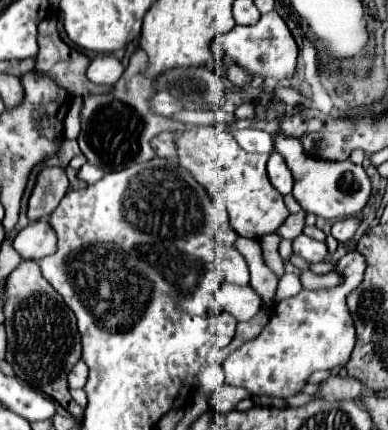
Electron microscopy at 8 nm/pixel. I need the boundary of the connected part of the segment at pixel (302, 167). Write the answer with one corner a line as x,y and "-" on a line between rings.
277,136
275,148
277,148
277,152
281,152
285,156
287,166
293,172
293,178
295,178
293,196
305,212
311,212
325,220
345,220
345,218
357,216
369,202
371,180
369,180
367,172
363,170
363,166
357,166
351,160
345,160
345,162
315,160
315,158
303,154
303,146
295,138

